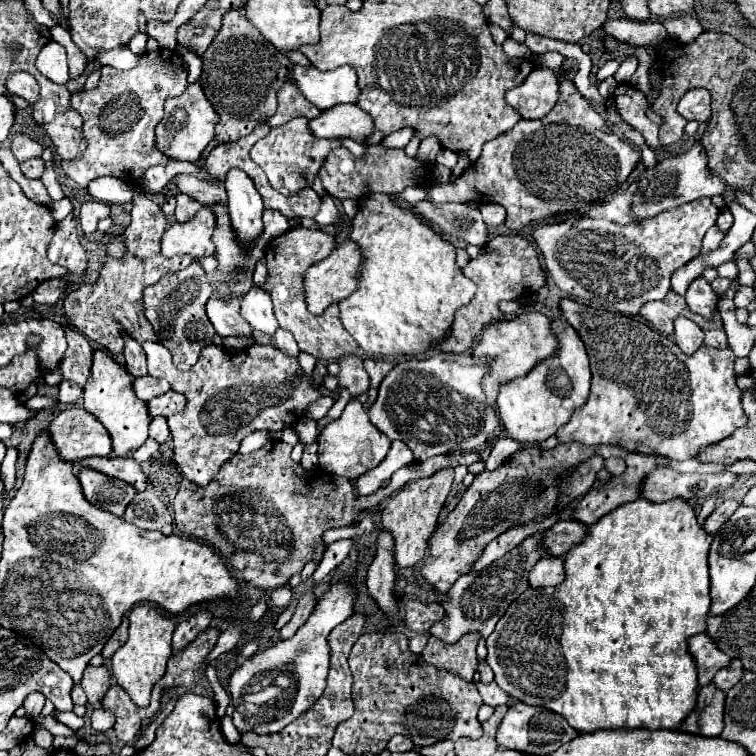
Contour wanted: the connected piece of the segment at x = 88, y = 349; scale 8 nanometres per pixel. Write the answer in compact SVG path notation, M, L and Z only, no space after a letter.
M64 324L62 330L66 334L68 348L64 352L64 358L60 360L60 374L64 380L84 386L84 380L88 378L90 364L92 364L92 346L88 338L76 328Z

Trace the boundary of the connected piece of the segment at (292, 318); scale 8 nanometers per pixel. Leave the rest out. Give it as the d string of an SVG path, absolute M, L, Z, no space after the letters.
M296 226L286 230L282 236L274 238L266 248L266 262L268 262L268 280L264 288L272 294L274 300L274 314L280 324L280 328L286 328L294 334L300 350L310 352L318 360L338 360L342 356L354 354L358 344L348 334L348 330L342 328L338 306L332 304L324 310L322 316L314 316L306 308L306 292L304 292L304 274L306 270L330 256L336 250L336 238L322 230L308 230L304 226Z

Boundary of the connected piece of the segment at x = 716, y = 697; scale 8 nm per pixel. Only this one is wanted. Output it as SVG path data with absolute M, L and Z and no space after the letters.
M714 682L698 690L696 710L684 720L680 730L700 736L720 736L724 728L724 700L726 692L716 688Z

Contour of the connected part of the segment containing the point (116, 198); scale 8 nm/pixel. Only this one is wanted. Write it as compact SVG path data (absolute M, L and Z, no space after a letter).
M102 176L96 178L88 184L88 194L96 200L110 202L110 204L126 204L134 196L134 188L126 184L124 180L112 178L112 176Z

